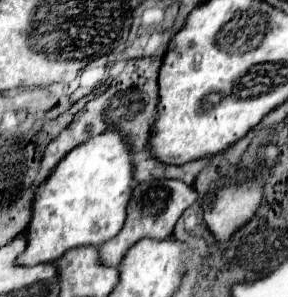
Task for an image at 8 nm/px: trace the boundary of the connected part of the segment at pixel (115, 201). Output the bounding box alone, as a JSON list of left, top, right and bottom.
[16,133,132,265]

